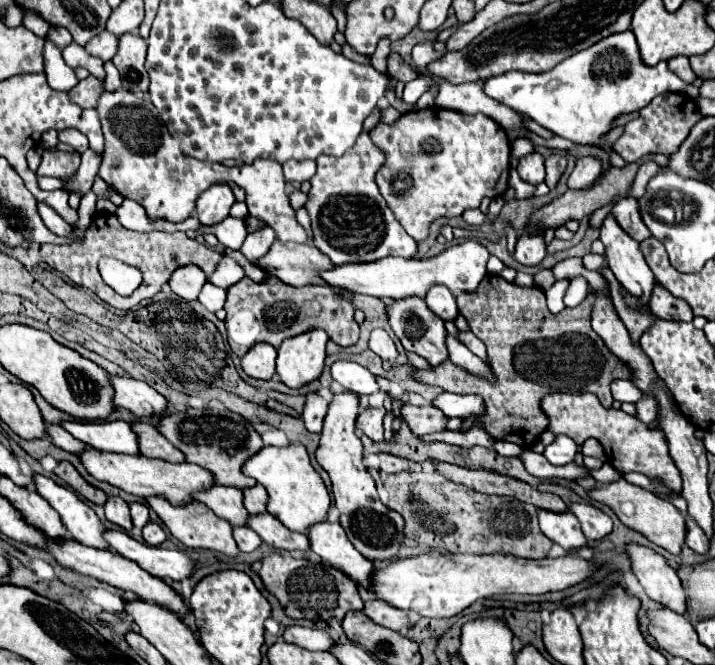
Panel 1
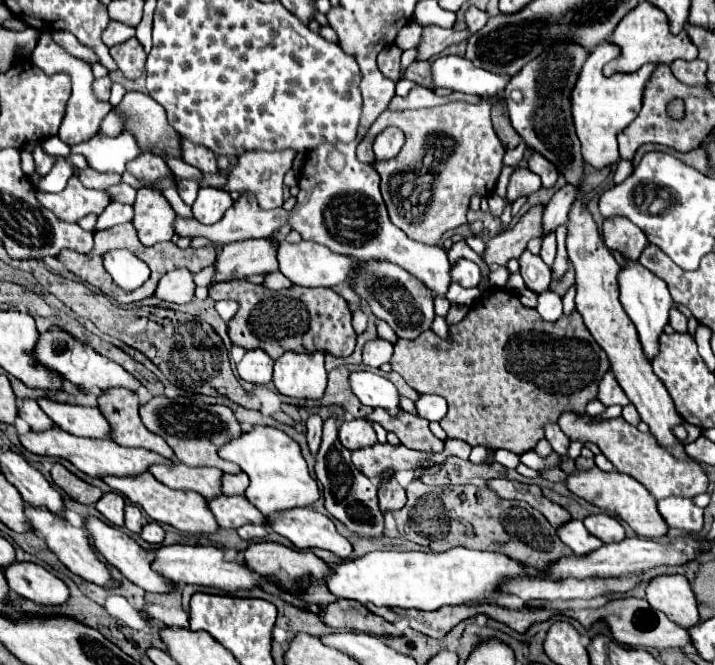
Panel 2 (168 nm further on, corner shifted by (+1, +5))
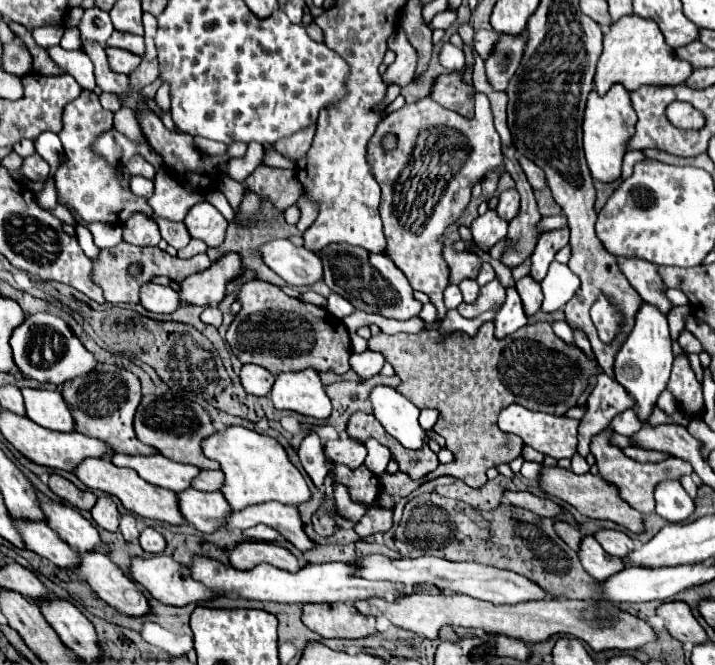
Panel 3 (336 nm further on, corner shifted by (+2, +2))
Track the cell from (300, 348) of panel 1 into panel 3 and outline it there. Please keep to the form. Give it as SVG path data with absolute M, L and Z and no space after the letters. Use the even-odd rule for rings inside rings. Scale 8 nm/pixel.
M314 369L280 373L270 397L276 409L290 409L316 419L328 419L332 411L320 373Z

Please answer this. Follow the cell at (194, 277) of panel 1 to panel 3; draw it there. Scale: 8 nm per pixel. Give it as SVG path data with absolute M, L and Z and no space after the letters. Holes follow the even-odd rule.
M158 283L142 285L140 301L148 311L154 311L154 313L174 313L180 307L178 291Z

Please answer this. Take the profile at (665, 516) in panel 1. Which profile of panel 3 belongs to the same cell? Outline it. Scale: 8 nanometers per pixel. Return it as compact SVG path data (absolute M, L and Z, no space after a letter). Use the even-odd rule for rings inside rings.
M544 467L540 475L542 475L540 487L548 495L560 497L562 501L576 507L582 515L592 517L592 519L608 519L608 521L614 521L614 523L626 527L632 533L642 533L642 529L644 529L642 513L638 513L632 505L626 505L626 501L622 501L622 497L618 497L618 489L614 489L614 485L610 485L608 481L602 481L598 475L592 475L592 473L576 475L570 469L560 469L560 467Z

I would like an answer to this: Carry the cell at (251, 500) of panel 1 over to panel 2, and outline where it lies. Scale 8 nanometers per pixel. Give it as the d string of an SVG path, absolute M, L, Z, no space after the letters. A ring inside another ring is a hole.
M243 472L221 476L221 492L225 492L225 494L243 494L245 488L247 488L247 476Z

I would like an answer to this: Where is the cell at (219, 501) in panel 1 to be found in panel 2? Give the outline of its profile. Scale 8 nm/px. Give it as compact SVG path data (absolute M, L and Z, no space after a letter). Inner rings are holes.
M173 462L171 466L153 464L149 466L149 472L169 488L193 490L207 500L221 494L221 488L219 488L221 472L217 468L191 468L181 462Z

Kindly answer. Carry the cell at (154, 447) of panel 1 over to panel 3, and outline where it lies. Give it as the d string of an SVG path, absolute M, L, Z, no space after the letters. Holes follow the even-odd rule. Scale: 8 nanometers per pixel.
M98 363L98 367L90 375L76 377L70 383L64 383L62 397L70 405L78 433L84 433L88 437L96 437L100 441L110 443L116 449L116 453L158 455L156 449L142 445L134 433L132 421L134 421L134 413L142 399L140 381L134 373L130 373L122 367L116 367L116 365Z

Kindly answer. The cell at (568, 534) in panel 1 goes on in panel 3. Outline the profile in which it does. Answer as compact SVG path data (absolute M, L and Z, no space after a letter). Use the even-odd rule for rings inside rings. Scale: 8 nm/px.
M584 535L582 537L582 545L578 549L578 557L582 561L582 567L596 581L604 581L610 575L614 575L616 571L624 569L624 563L618 557L610 557L592 535Z

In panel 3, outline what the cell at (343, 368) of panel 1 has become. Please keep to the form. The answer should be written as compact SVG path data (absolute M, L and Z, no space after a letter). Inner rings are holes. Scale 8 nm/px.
M376 385L368 395L374 417L382 427L408 449L420 449L424 443L424 429L418 423L420 409L402 397L390 385Z

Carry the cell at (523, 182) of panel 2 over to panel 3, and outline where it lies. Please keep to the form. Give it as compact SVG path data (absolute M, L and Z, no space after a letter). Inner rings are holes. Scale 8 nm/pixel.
M516 187L502 191L502 193L500 193L498 207L496 207L498 215L500 215L502 219L510 221L510 219L512 219L512 217L518 213L518 209L520 209L520 195L518 195Z

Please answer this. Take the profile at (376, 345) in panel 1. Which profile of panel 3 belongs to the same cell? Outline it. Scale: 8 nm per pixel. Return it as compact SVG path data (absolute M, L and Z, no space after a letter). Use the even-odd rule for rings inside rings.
M378 351L352 353L352 357L350 357L350 367L352 367L362 379L368 379L368 377L378 375L384 363L386 363L386 359L382 359L382 353L378 353Z

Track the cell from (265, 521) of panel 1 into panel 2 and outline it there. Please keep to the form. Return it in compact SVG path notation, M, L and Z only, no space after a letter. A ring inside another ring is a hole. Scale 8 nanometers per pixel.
M219 494L217 498L207 500L207 506L215 514L215 522L219 524L219 528L237 530L243 524L267 524L265 516L255 510L243 496Z

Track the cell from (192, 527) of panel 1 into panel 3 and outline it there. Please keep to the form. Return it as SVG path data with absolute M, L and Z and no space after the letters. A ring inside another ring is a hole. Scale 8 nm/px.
M108 457L106 459L84 459L76 467L74 473L78 475L78 479L86 487L90 487L94 491L100 489L112 497L118 497L122 501L122 505L134 515L140 515L140 517L146 517L152 521L164 521L170 525L184 525L186 523L186 519L182 517L182 511L178 509L178 495L176 493L170 493L168 489L154 487L154 485L142 481L134 469L114 467L114 463Z

